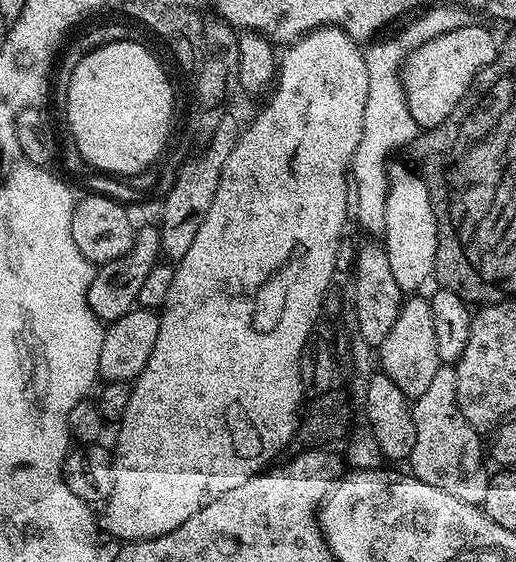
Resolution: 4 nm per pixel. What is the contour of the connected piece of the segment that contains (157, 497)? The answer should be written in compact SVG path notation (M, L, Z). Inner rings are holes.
M322 26L318 30L311 30L304 37L297 38L285 50L288 51L285 54L283 51L278 58L275 89L267 99L269 102L257 112L256 119L248 127L245 125L241 129L237 144L221 169L220 183L213 203L210 204L210 210L206 212L205 219L198 228L194 244L190 244L186 254L175 263L174 284L170 284L170 292L160 314L158 340L154 344L154 352L150 352L146 368L131 383L130 404L126 404L126 412L118 420L120 431L116 434L116 450L114 446L116 486L107 500L108 515L105 518L103 515L102 526L121 543L150 540L166 536L166 532L174 532L182 524L186 524L186 520L190 520L194 512L202 512L202 508L206 508L210 500L218 500L222 492L239 488L241 484L246 484L246 480L261 473L273 461L271 458L287 442L291 443L295 439L300 424L302 407L306 402L304 385L300 379L300 357L306 340L313 337L315 330L312 329L315 328L316 321L320 318L320 309L324 306L324 293L327 292L332 277L338 274L336 257L340 251L340 243L345 237L344 221L350 218L348 173L355 149L362 140L363 112L369 81L363 49L353 42L349 34L336 26Z

